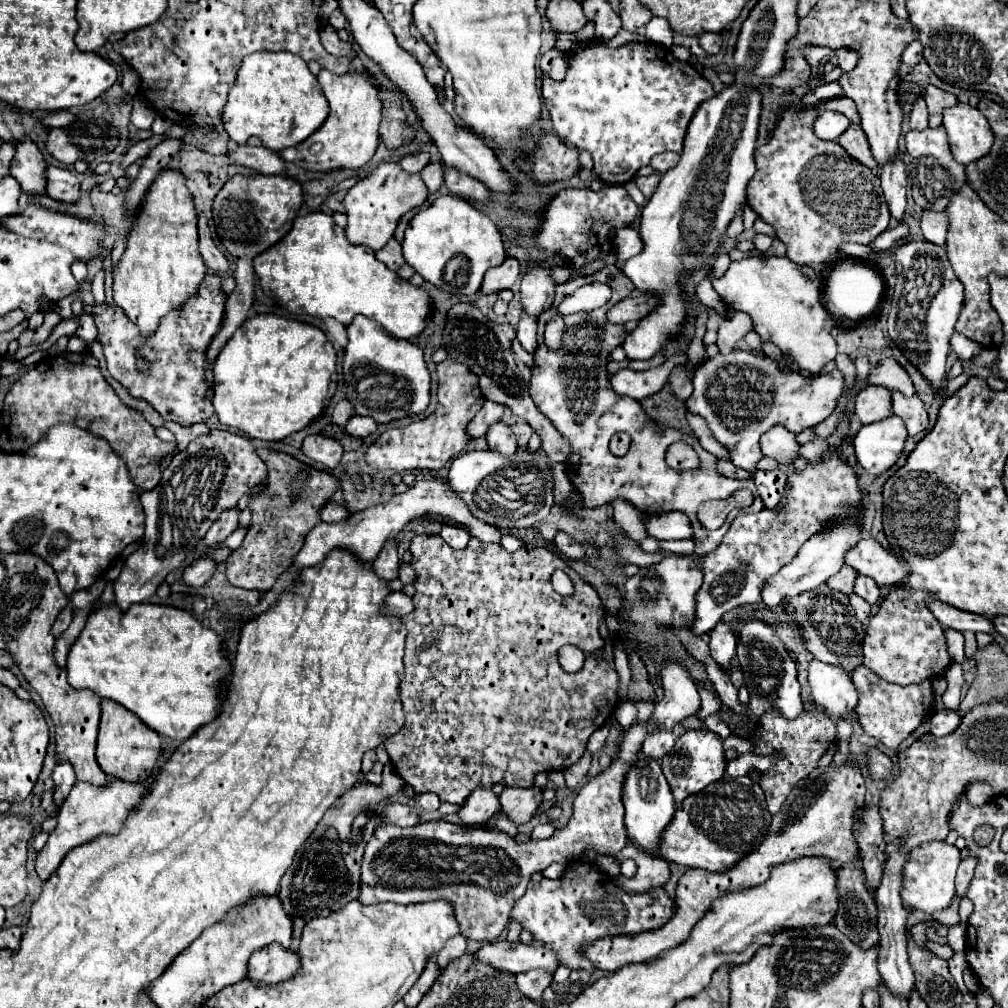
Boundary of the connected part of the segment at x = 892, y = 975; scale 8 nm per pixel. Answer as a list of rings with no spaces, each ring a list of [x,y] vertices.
[[[890,843],[886,847],[888,851],[888,861],[886,861],[886,871],[884,871],[884,879],[880,883],[880,887],[876,889],[878,893],[878,933],[880,933],[880,961],[878,961],[878,971],[884,979],[884,983],[888,985],[888,989],[896,995],[908,997],[912,987],[914,987],[914,973],[908,961],[908,953],[906,953],[906,917],[908,911],[902,907],[902,899],[900,899],[900,881],[902,881],[902,867],[908,859],[908,853],[902,853],[898,843]]]

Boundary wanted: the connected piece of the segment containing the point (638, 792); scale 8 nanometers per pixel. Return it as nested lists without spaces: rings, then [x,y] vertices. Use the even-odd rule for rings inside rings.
[[[636,759],[636,763],[628,769],[628,777],[624,777],[624,825],[628,831],[630,841],[644,853],[654,853],[656,843],[664,831],[664,827],[672,821],[672,815],[676,811],[676,803],[670,791],[670,785],[666,777],[662,775],[660,763],[654,759]]]

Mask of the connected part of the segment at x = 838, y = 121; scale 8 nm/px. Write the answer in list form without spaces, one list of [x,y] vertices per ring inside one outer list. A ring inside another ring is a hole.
[[[824,111],[824,113],[820,113],[820,117],[814,123],[814,131],[820,139],[836,141],[846,131],[846,127],[850,127],[850,125],[852,123],[850,123],[850,119],[846,119],[846,115]]]

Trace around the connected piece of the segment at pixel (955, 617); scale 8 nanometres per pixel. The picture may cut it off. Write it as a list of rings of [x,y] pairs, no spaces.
[[[928,599],[926,603],[932,611],[932,615],[940,621],[940,625],[956,629],[956,631],[974,631],[974,633],[994,633],[992,621],[988,621],[986,617],[974,615],[974,613],[966,613],[960,611],[948,603],[942,603],[938,599]]]

